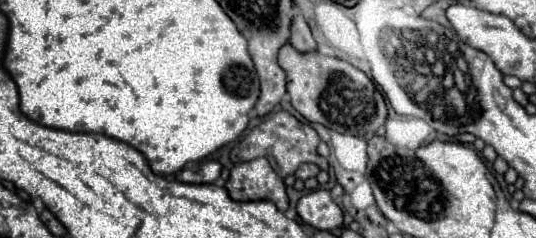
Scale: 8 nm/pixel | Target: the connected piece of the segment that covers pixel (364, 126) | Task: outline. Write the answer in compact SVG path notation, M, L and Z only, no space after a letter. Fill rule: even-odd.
M286 42L278 52L278 64L286 72L286 90L290 94L290 104L308 122L324 124L330 130L352 134L360 138L374 136L386 120L386 102L378 92L372 78L352 64L322 56L318 52L298 52L290 42Z

